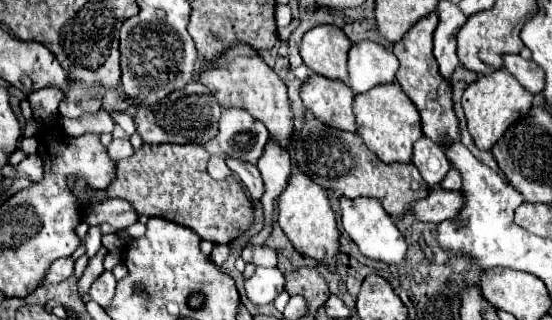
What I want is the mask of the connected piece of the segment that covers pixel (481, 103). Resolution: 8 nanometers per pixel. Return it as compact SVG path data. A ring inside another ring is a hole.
M499 68L489 76L479 76L471 82L463 94L463 110L467 116L469 132L481 150L491 150L491 146L505 134L505 130L521 116L525 116L533 106L533 94L525 90L507 68Z

